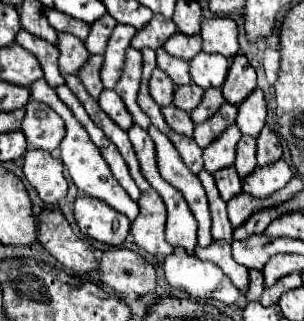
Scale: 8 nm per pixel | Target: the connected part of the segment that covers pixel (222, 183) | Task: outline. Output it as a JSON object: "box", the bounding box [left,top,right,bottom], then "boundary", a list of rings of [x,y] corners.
{"box":[215,165,241,201],"boundary":[[[233,165],[217,171],[215,173],[215,181],[217,181],[217,189],[219,189],[223,201],[229,201],[231,197],[241,193],[241,179],[239,179],[239,175],[237,175]]]}

